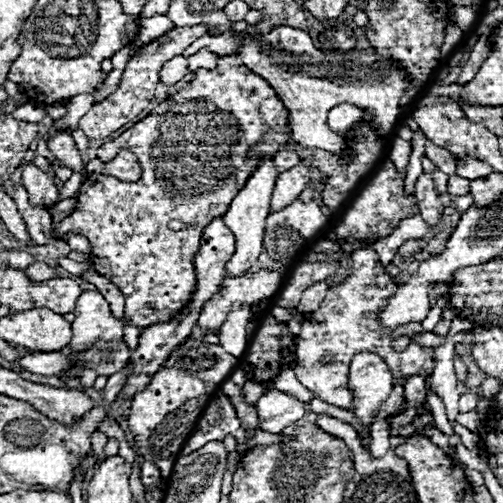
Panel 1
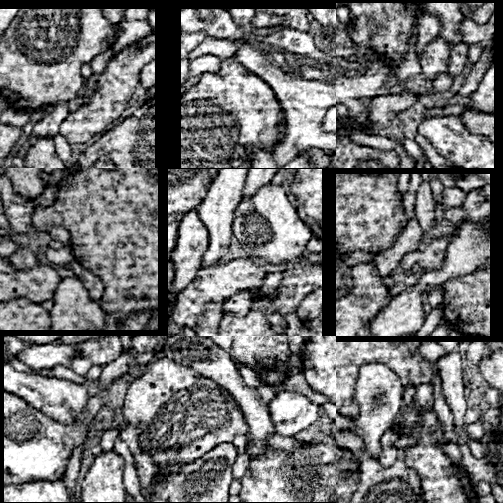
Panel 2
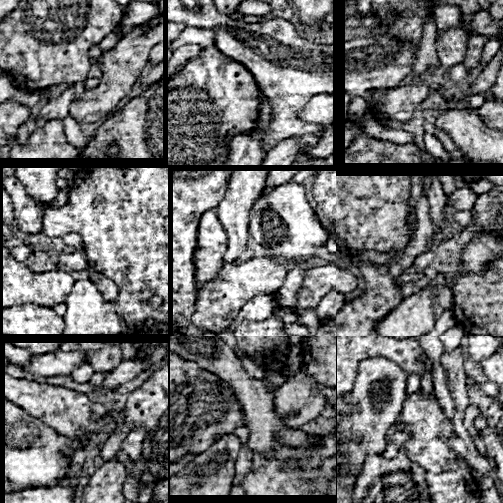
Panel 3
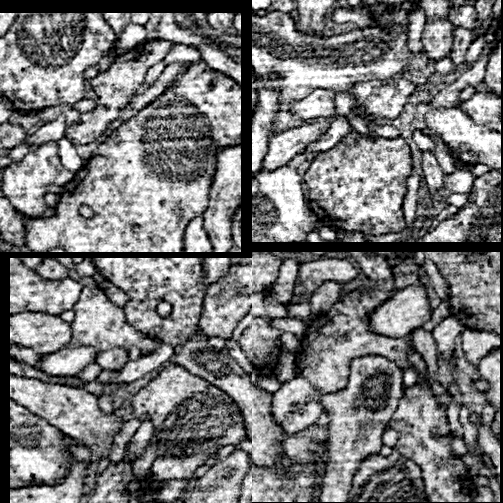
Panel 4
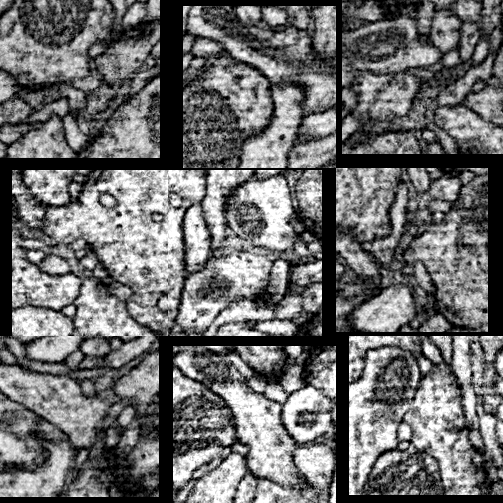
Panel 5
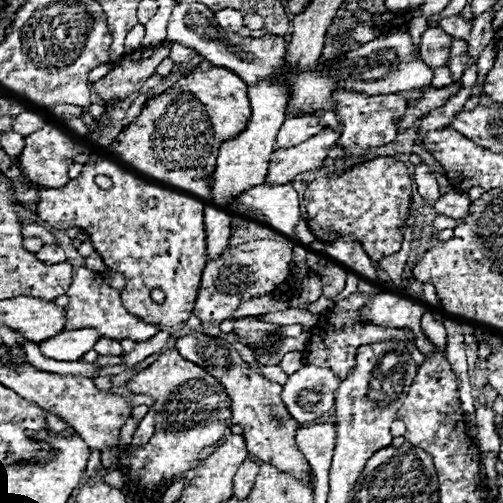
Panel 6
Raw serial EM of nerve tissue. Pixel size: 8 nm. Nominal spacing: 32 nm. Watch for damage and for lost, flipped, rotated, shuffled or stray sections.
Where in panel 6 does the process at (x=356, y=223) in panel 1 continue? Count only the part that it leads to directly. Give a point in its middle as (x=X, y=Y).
(x=370, y=202)

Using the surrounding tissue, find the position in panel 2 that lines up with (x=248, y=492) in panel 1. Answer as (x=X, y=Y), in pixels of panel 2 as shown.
(x=257, y=495)

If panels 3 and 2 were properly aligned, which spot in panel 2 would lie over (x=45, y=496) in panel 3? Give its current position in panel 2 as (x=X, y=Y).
(x=45, y=487)

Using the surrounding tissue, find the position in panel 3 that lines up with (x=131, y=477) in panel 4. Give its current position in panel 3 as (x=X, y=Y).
(x=125, y=478)

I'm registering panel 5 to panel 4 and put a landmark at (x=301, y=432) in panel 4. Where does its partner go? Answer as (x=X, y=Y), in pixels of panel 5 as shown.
(x=309, y=443)

